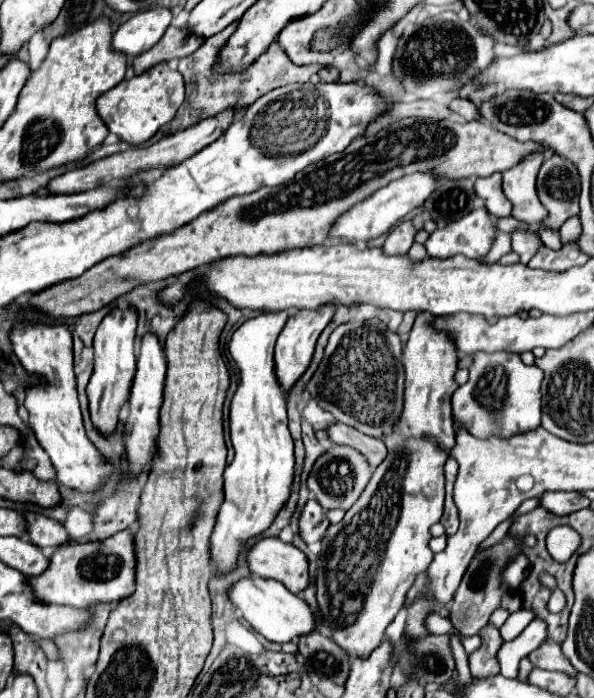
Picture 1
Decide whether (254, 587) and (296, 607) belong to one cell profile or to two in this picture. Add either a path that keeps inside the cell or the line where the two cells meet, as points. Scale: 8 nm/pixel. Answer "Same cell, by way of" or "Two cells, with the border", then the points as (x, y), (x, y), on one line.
Same cell, by way of (273, 606)

